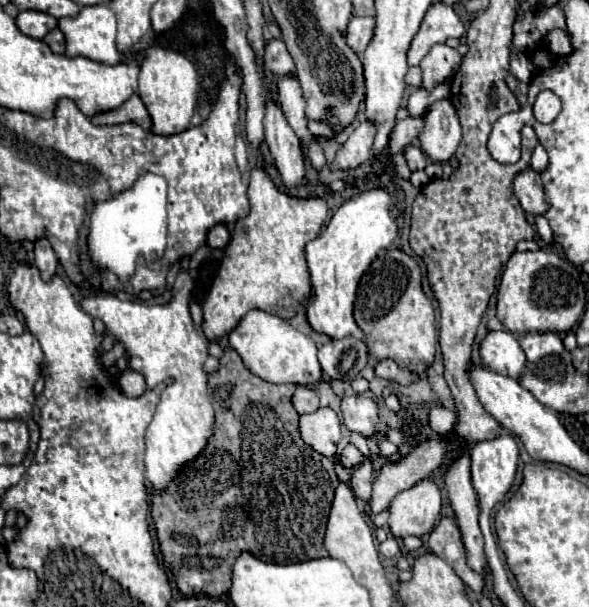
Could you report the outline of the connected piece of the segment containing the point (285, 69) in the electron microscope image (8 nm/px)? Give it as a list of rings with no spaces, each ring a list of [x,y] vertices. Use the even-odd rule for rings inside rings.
[[[269,40],[265,42],[265,54],[263,54],[265,68],[273,72],[275,76],[285,76],[295,72],[295,62],[291,54],[287,52],[287,46],[283,40]]]

